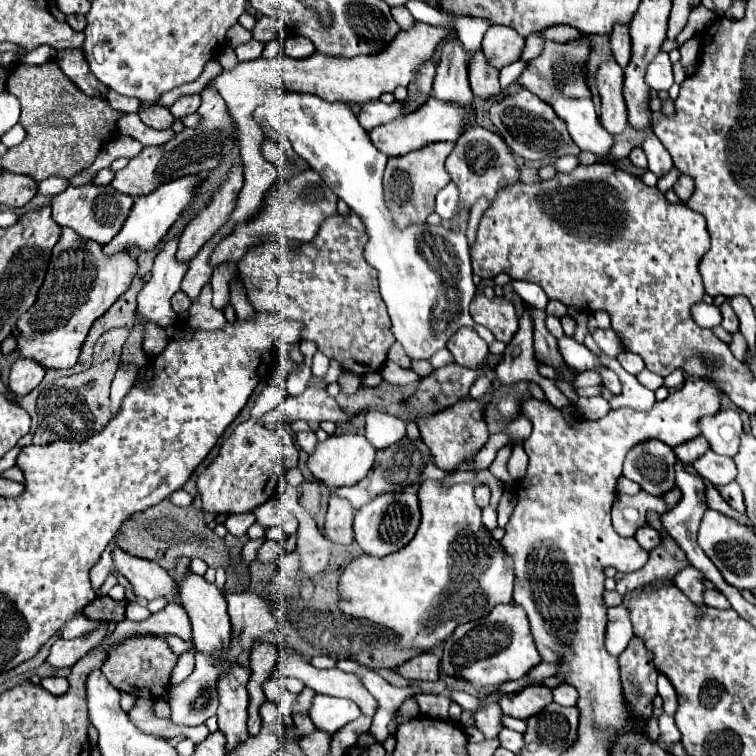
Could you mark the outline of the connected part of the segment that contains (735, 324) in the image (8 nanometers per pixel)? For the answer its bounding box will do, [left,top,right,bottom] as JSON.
[719,301,739,333]

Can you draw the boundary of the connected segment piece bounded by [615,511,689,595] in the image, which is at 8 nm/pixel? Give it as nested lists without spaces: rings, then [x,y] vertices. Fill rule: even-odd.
[[[647,511],[647,523],[651,527],[655,527],[657,531],[661,531],[663,543],[651,551],[651,559],[647,561],[645,567],[641,567],[639,571],[627,573],[619,583],[617,583],[617,593],[625,595],[645,583],[649,583],[651,579],[663,577],[663,579],[673,579],[677,575],[677,571],[685,569],[689,565],[689,561],[685,559],[681,547],[667,535],[663,533],[663,527],[659,527],[659,513],[655,511]]]

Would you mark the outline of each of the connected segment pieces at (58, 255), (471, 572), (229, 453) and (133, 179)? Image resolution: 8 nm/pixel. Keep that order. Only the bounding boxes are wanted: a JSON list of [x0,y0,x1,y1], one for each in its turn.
[[17,227,139,369],[339,479,513,649],[197,383,299,515],[111,87,235,197]]

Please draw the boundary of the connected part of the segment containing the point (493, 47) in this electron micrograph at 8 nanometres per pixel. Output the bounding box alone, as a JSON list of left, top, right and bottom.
[483,25,525,67]

